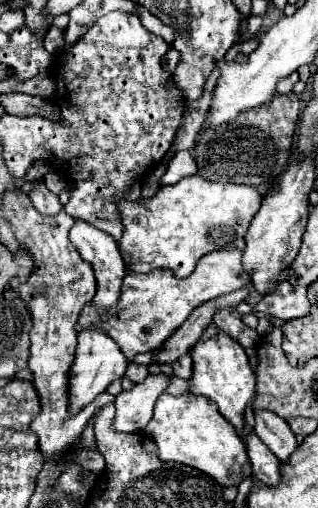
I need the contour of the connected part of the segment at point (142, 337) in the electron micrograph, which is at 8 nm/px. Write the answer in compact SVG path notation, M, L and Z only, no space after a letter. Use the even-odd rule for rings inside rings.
M217 250L201 258L193 274L185 278L173 276L171 270L157 268L149 274L127 274L121 288L121 300L113 310L95 310L87 304L79 316L77 330L99 328L109 334L121 348L121 352L131 360L139 352L149 352L159 348L177 330L199 304L229 294L243 288L251 280L251 272L243 270L241 250Z

